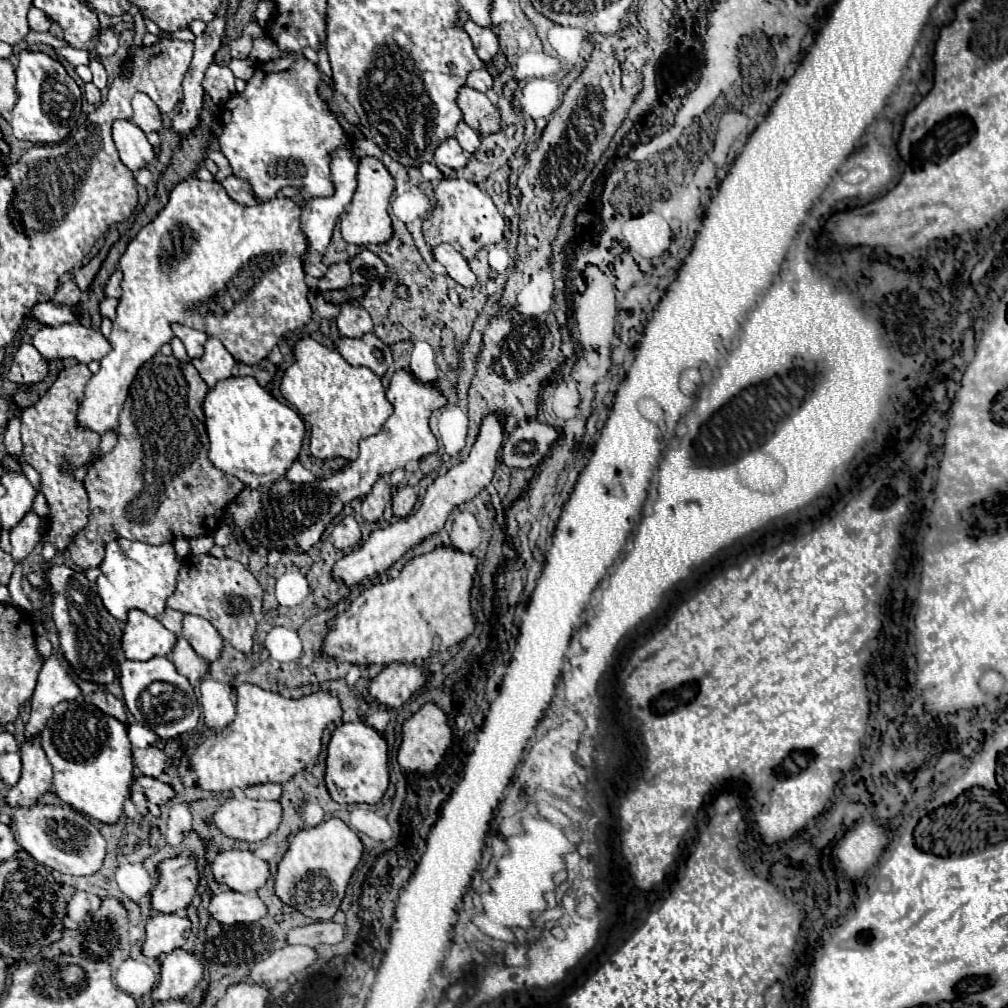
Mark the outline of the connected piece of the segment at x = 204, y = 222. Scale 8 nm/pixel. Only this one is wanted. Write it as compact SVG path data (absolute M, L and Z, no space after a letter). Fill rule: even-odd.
M195 175L181 181L171 191L167 205L137 233L121 257L123 295L109 337L113 349L101 359L99 373L89 381L77 421L99 435L117 429L119 409L129 393L129 385L139 367L155 357L161 345L173 339L171 323L181 323L199 329L209 337L217 337L233 359L243 361L245 365L261 363L277 345L279 337L307 325L311 321L311 305L307 301L309 287L305 283L305 271L299 261L299 255L305 249L299 217L301 207L289 197L275 197L259 207L245 207L233 201L217 181L201 181ZM175 235L183 235L183 245L175 247L173 255L165 255L167 247L173 245Z

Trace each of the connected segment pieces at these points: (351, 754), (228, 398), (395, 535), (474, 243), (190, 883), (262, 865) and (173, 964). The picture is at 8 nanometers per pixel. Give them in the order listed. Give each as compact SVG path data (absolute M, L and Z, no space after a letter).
M343 723L333 731L329 749L327 749L327 773L325 773L327 789L333 801L341 805L375 805L381 801L387 785L389 785L389 769L387 769L387 741L385 737L373 729L371 725Z
M255 377L219 381L205 397L205 425L211 441L209 459L227 475L241 479L249 489L271 487L285 475L301 451L305 423L297 411L279 403Z
M501 411L485 415L483 421L481 421L481 429L479 429L477 441L475 441L469 457L465 461L461 461L459 465L453 465L445 475L437 477L427 487L427 493L423 497L421 507L415 513L411 513L409 519L399 519L393 525L387 525L383 529L375 529L361 547L357 547L355 551L351 551L345 557L341 557L339 561L335 561L335 565L331 569L333 579L337 579L343 585L351 587L351 585L357 585L361 579L365 579L367 575L387 571L409 549L413 549L423 539L427 539L433 533L437 533L439 529L443 529L447 517L451 515L451 511L459 503L469 501L481 489L485 489L491 483L495 467L497 467L497 453L499 453L499 447L501 447L501 441L503 441L503 433L505 433L505 429L503 429L503 417L505 417L505 413L501 413Z
M443 179L437 187L437 205L429 219L423 223L425 243L429 247L437 247L439 243L453 245L467 261L477 257L477 251L491 245L505 241L505 219L493 205L491 197L487 197L475 183L463 179Z
M177 855L159 865L159 883L151 891L151 909L161 913L183 913L195 897L199 871L195 857Z
M231 849L217 855L213 861L213 875L219 883L239 893L261 889L269 879L269 863L259 859L253 851Z
M175 949L163 957L161 979L153 991L153 1001L167 1001L171 997L187 997L203 975L203 965L193 951Z

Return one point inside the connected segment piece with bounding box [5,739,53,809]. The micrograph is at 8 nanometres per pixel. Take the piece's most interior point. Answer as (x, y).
(36, 776)

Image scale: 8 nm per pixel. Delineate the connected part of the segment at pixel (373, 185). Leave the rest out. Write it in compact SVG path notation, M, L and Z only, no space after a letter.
M361 159L357 173L357 189L345 215L341 215L341 235L349 245L381 245L393 237L391 217L387 213L389 197L395 189L395 181L387 167L379 159Z

